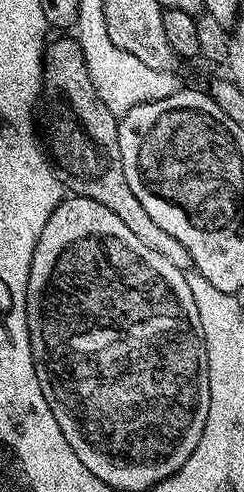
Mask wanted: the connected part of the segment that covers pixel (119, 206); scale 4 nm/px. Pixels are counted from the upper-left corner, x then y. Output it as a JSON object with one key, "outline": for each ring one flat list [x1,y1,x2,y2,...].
{"outline":[[58,36,44,51,42,92,36,103,36,126,41,141,50,142,48,157,71,195,104,204,104,208,108,208,108,212,116,212,116,216,124,220,124,225,143,244,148,244,152,252,160,252,164,260,176,264,176,268,183,272,191,269,188,248,184,248,176,236,164,232,164,228,160,228,160,224,156,224,156,220,144,212,132,188,128,188,124,160,120,160,118,118,108,108,108,104,100,100,100,92,96,92,96,84,92,84,81,45,73,37]]}

